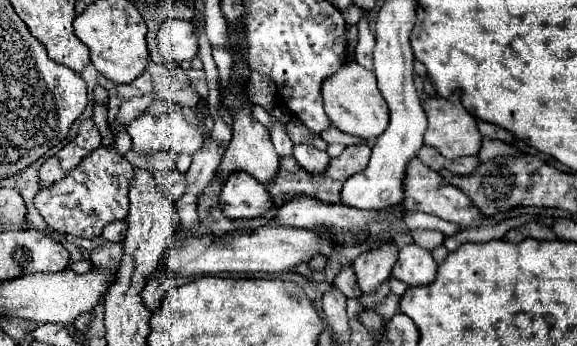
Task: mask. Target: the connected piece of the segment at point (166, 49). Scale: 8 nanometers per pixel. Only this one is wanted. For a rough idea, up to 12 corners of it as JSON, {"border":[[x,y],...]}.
{"border":[[166,20],[156,42],[168,60],[198,56],[188,20]]}

